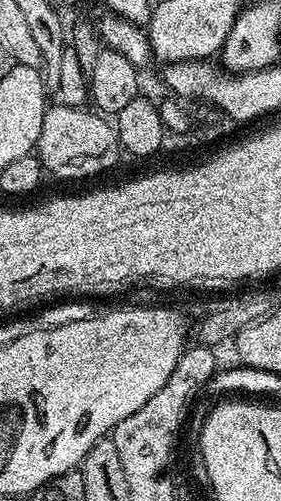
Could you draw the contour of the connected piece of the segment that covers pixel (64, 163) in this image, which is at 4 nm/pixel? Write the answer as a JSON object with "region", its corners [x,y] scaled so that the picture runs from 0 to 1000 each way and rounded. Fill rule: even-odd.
{"region":[[[178,210],[157,226],[157,250],[142,250],[128,307],[153,335],[199,355],[306,357],[384,339],[416,321],[427,311],[420,263],[388,236],[306,214]]]}

